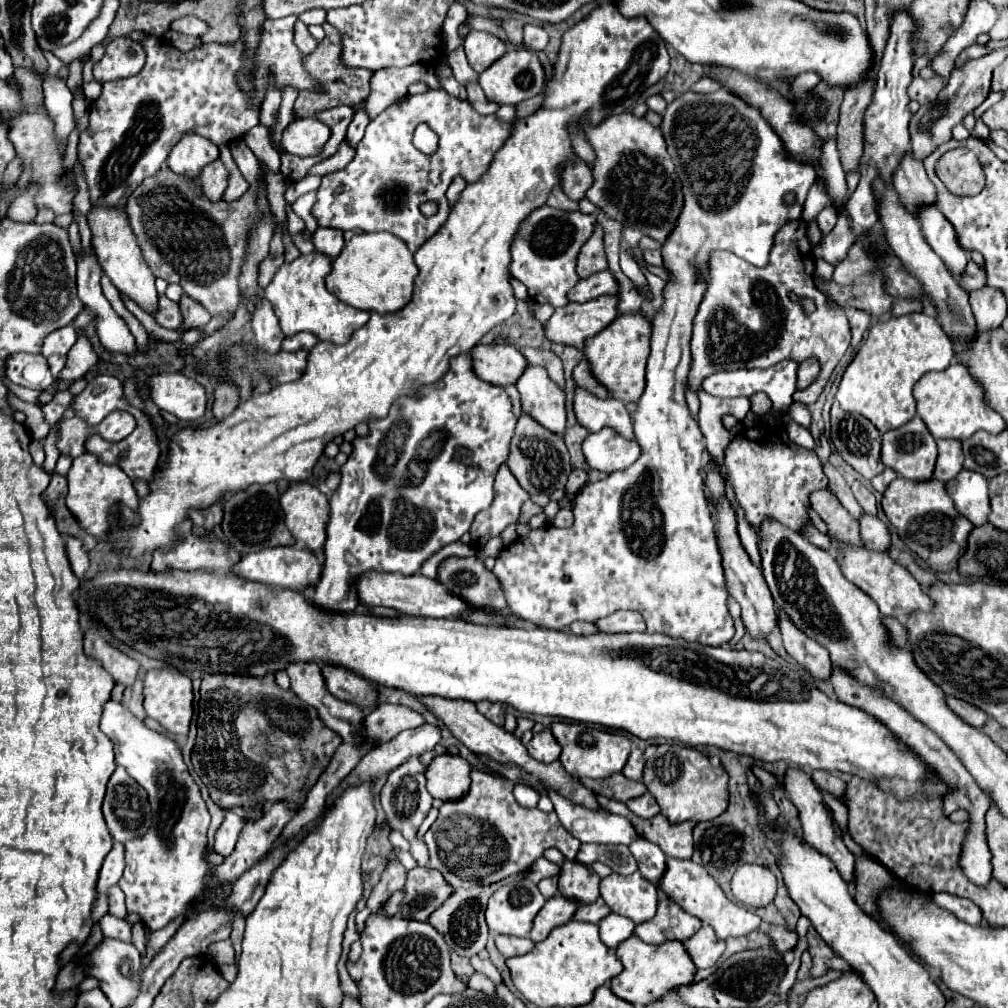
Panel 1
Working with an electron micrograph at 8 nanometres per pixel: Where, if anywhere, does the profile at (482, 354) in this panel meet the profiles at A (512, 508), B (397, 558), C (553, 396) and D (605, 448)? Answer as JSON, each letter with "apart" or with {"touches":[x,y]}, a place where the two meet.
{"A":"apart","B":{"touches":[480,377]},"C":{"touches":[521,375]},"D":"apart"}

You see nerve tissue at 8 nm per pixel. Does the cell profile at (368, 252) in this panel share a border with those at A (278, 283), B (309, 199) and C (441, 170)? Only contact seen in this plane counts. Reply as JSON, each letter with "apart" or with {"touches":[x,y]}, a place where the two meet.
{"A":{"touches":[336,295]},"B":"apart","C":{"touches":[389,233]}}

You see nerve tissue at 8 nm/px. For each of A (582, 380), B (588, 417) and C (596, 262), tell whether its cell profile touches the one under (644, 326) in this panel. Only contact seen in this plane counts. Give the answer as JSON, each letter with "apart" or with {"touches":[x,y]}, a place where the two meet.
{"A":{"touches":[595,377]},"B":{"touches":[619,399]},"C":"apart"}

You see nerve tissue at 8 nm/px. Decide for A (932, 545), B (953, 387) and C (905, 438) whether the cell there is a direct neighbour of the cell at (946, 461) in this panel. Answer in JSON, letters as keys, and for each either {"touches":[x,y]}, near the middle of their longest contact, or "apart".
{"A":{"touches":[938,479]},"B":{"touches":[949,438]},"C":{"touches":[936,459]}}

